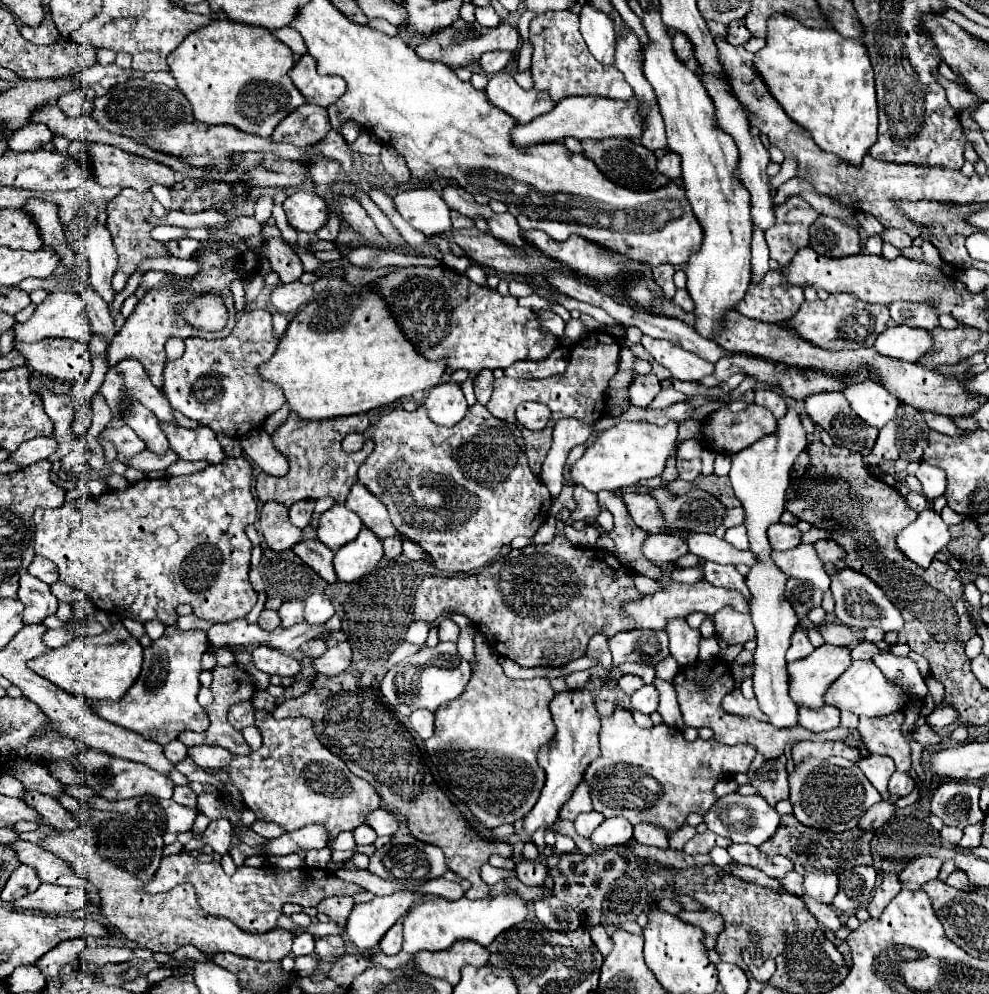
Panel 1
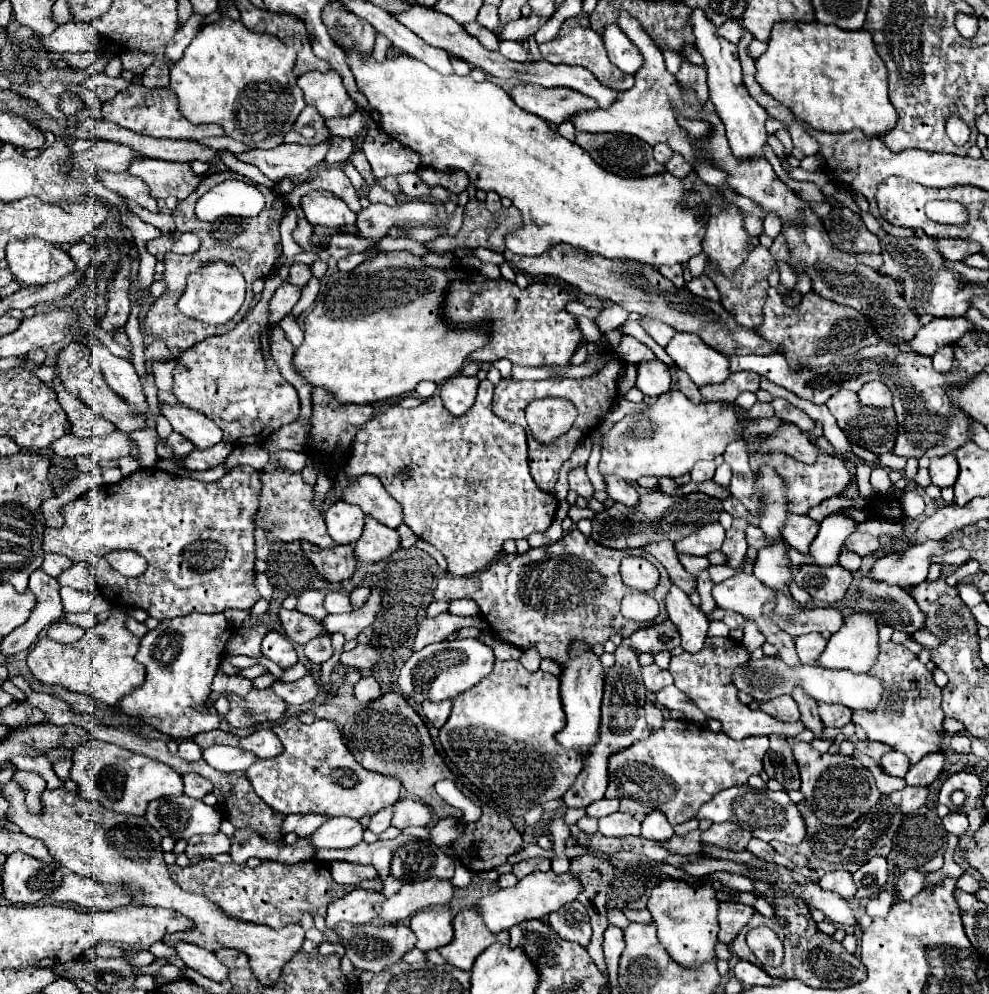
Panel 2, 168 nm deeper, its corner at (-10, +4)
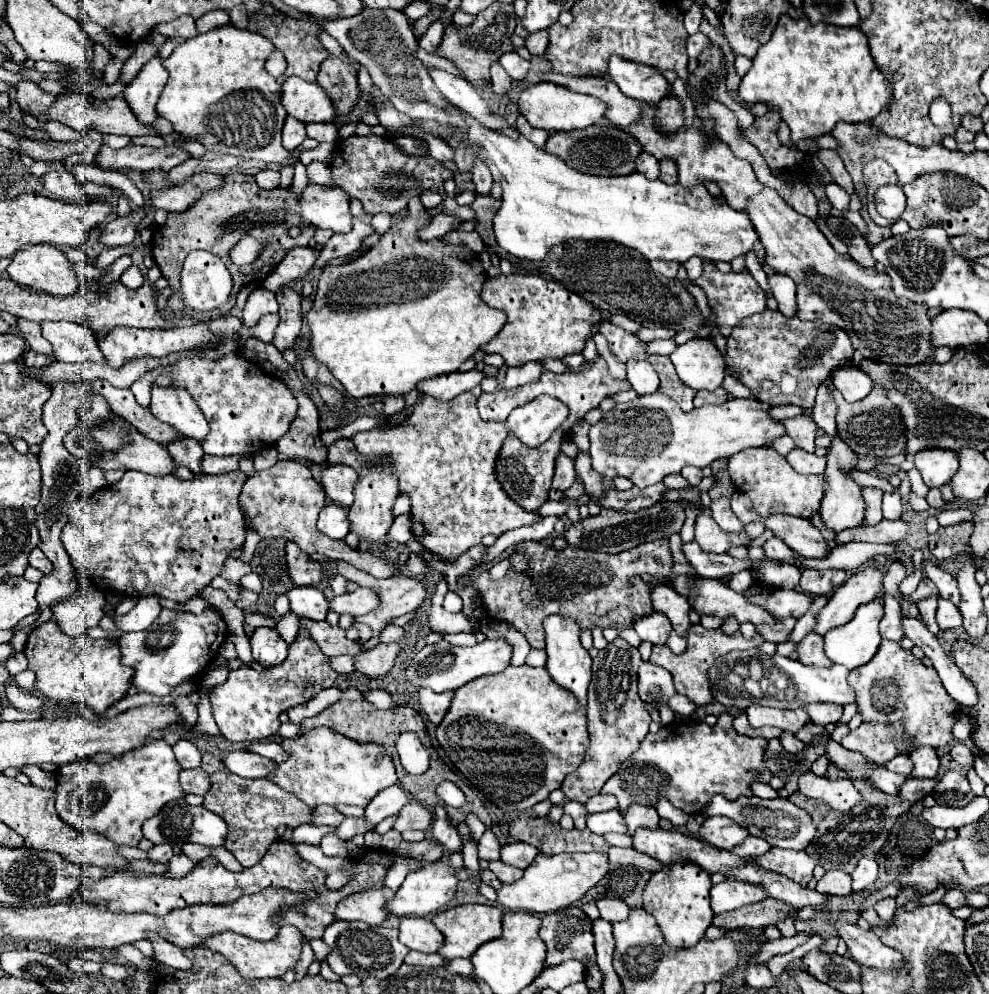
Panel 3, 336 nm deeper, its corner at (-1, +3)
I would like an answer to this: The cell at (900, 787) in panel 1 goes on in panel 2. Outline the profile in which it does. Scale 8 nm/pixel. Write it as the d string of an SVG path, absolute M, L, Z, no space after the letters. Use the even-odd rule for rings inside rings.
M931 753L921 759L921 763L911 765L905 781L907 785L931 785L943 769L943 753Z

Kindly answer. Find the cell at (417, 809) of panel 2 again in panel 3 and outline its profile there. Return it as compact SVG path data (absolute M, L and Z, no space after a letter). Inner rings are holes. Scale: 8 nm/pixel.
M408 802L394 820L394 828L398 832L426 830L426 828L430 828L430 824L432 824L432 812L418 802Z

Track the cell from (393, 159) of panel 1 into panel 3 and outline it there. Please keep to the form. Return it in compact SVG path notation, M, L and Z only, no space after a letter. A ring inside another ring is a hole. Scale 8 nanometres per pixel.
M420 196L408 202L408 210L409 216L392 226L382 240L360 258L342 266L322 268L312 308L306 314L312 358L326 364L352 398L408 394L416 390L422 380L456 372L464 360L482 344L490 342L506 324L506 314L490 308L480 298L486 272L480 266L478 254L456 246L444 246L440 240L416 240L416 230L428 224L430 216Z

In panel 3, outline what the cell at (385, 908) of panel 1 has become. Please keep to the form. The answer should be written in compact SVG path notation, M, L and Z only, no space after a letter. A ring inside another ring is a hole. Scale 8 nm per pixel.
M430 862L426 864L426 868L422 870L414 870L410 872L410 876L406 876L404 884L398 888L396 896L386 904L386 912L390 916L428 916L428 914L436 914L438 910L446 908L446 904L454 898L458 880L452 872L452 868L444 862Z

